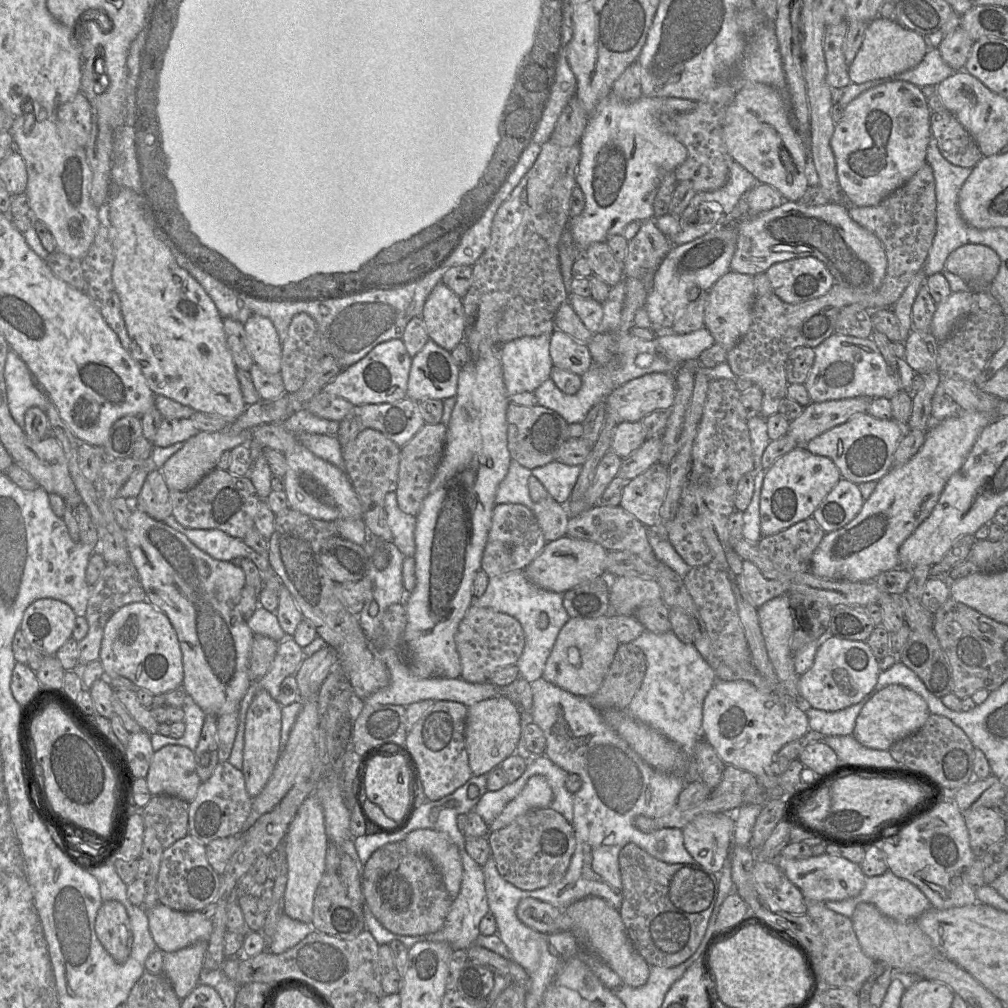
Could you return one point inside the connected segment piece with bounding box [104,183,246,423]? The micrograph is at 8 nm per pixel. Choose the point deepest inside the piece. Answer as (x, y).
(176, 333)

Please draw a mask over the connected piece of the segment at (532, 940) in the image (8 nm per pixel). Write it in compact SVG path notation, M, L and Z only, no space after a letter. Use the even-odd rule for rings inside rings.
M491 851L491 857L488 859L488 861L485 863L484 866L482 866L482 871L484 874L484 882L485 882L485 890L487 895L487 901L489 906L489 911L493 914L496 924L497 924L497 932L496 934L500 937L500 939L503 941L503 943L506 945L511 958L514 962L521 965L529 974L534 972L539 963L540 959L540 934L536 930L533 930L532 928L526 926L523 924L516 915L516 909L519 904L519 902L524 898L534 898L537 900L540 900L542 902L549 903L550 899L557 898L557 895L561 895L561 892L563 892L563 888L561 888L561 885L548 885L546 887L532 890L532 891L526 891L521 890L511 883L505 881L498 873L495 860L492 857L492 851Z

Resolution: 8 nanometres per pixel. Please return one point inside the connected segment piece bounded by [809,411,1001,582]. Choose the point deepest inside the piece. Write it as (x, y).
(904, 497)

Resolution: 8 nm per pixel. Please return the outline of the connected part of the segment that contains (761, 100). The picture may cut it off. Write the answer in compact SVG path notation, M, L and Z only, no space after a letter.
M748 83L736 93L725 111L723 139L733 161L749 171L758 184L768 184L776 189L785 201L798 201L808 188L805 174L806 145L791 127L785 101L774 87L764 83Z

